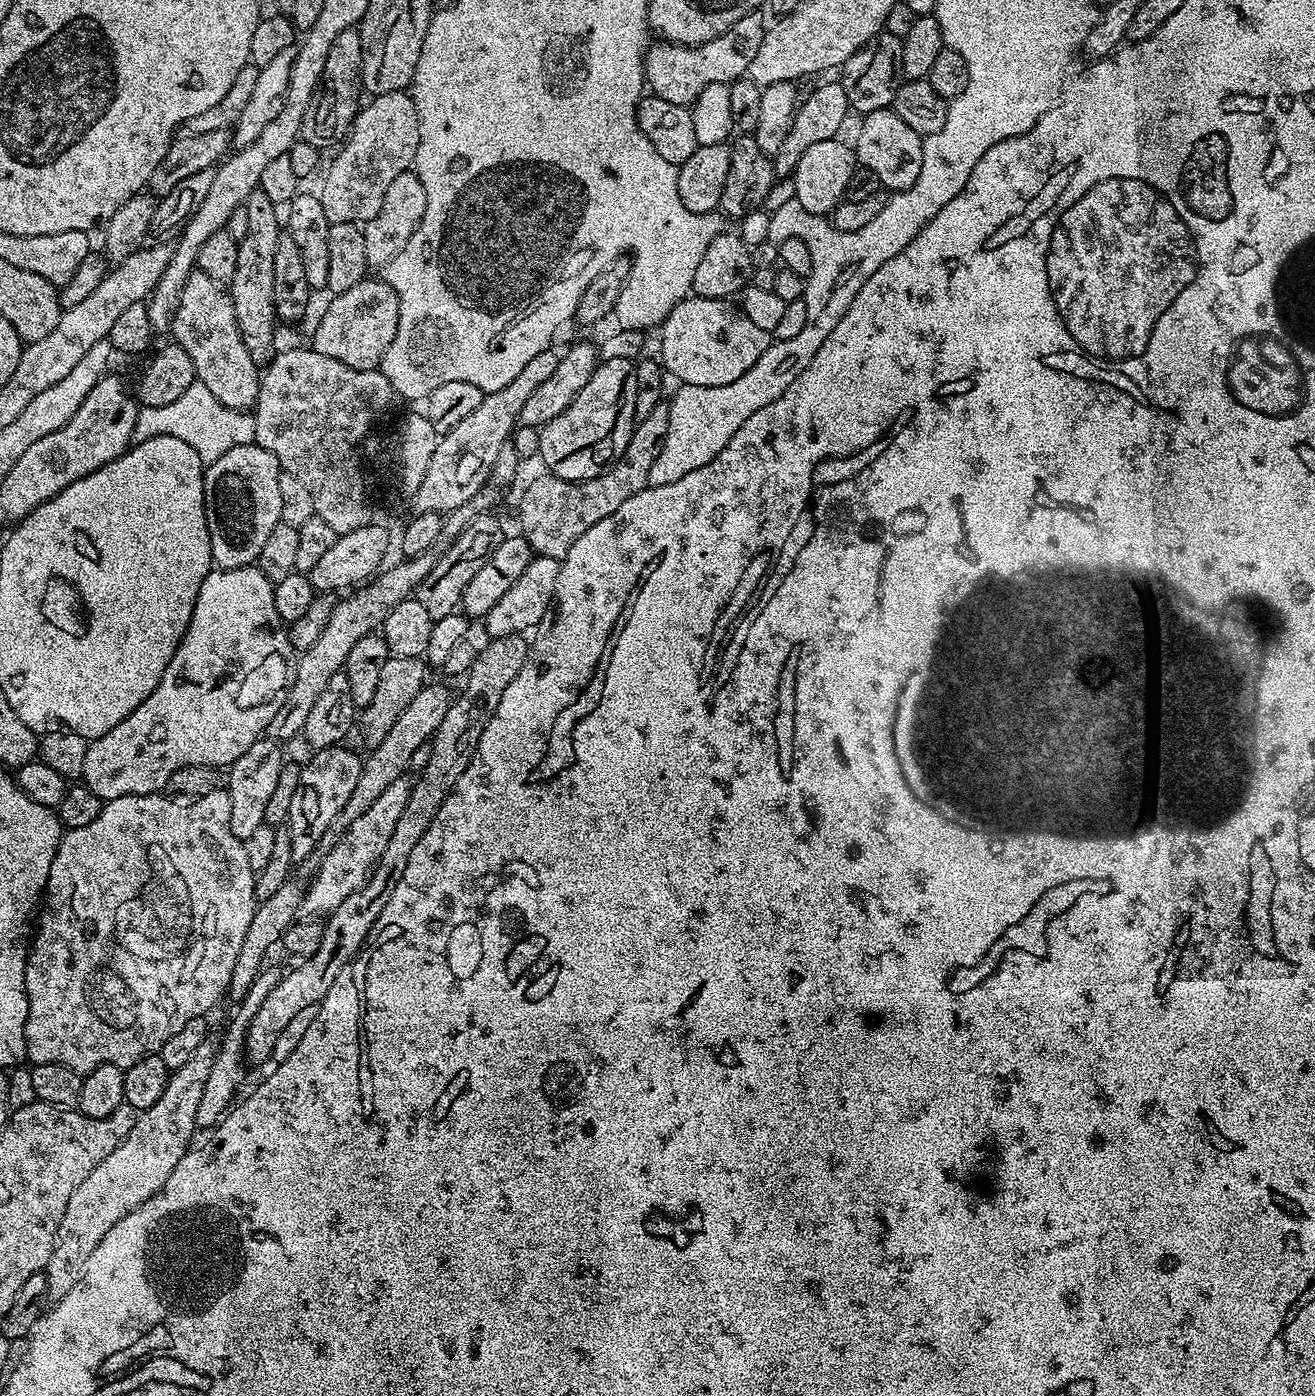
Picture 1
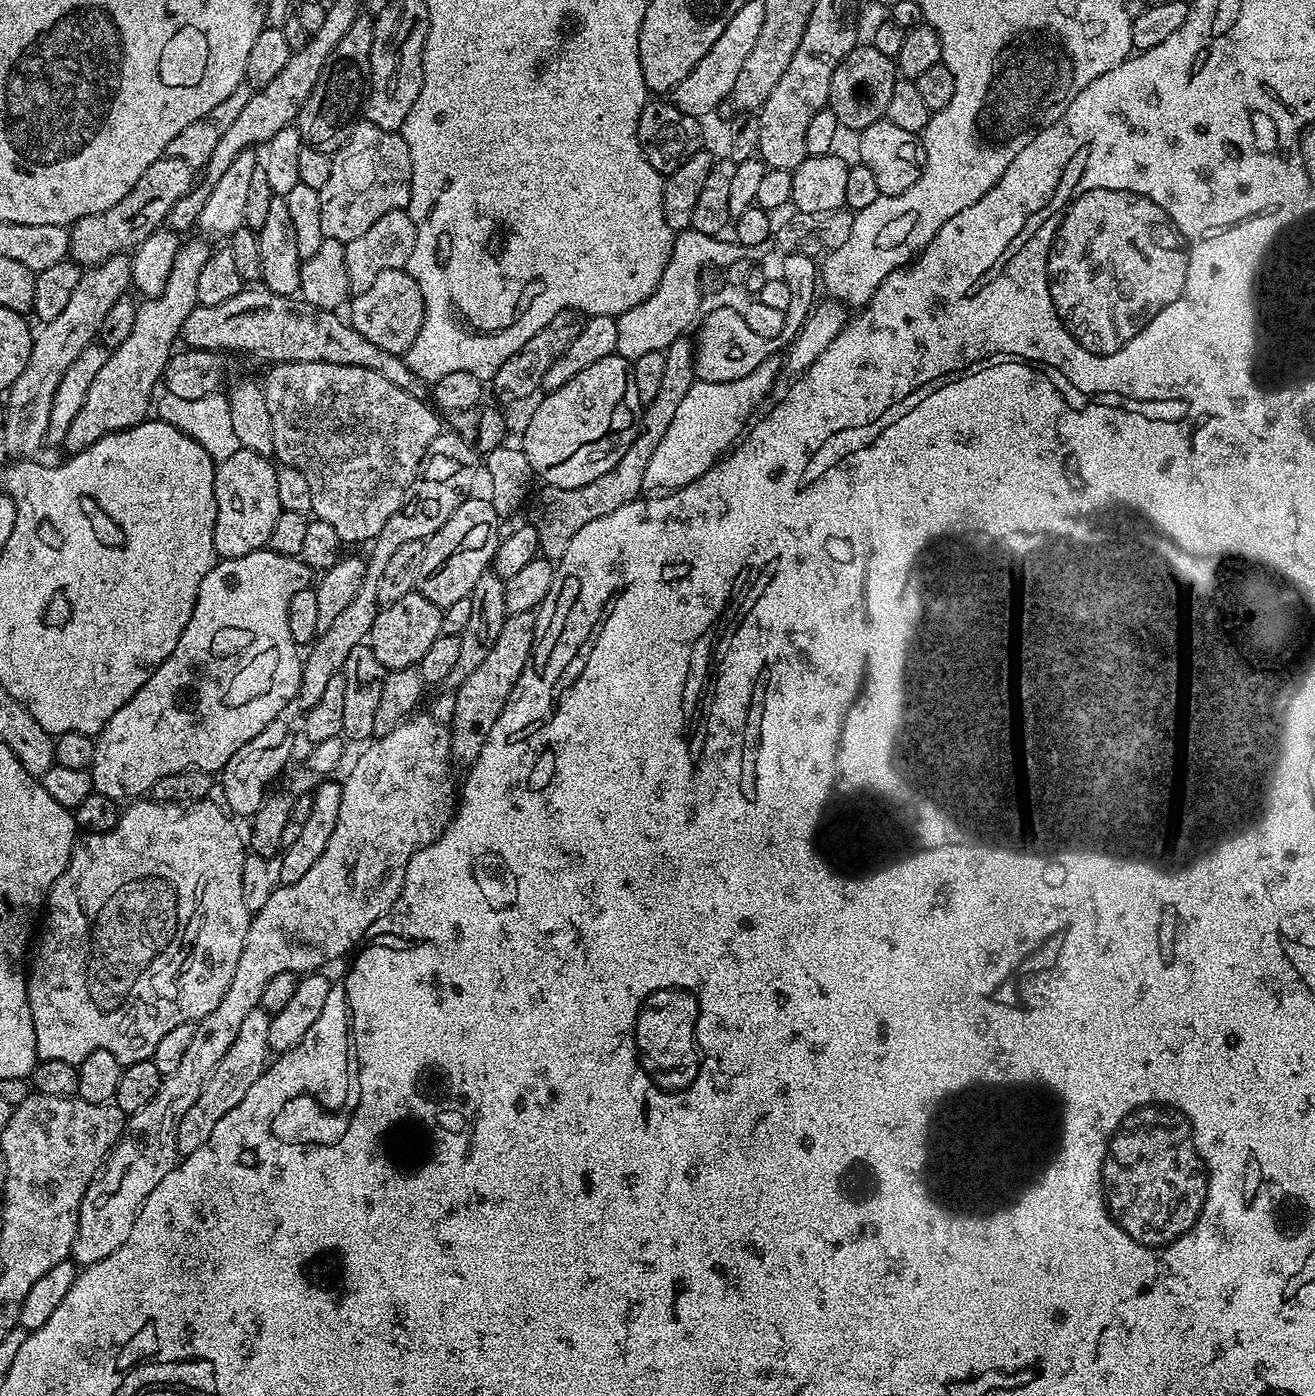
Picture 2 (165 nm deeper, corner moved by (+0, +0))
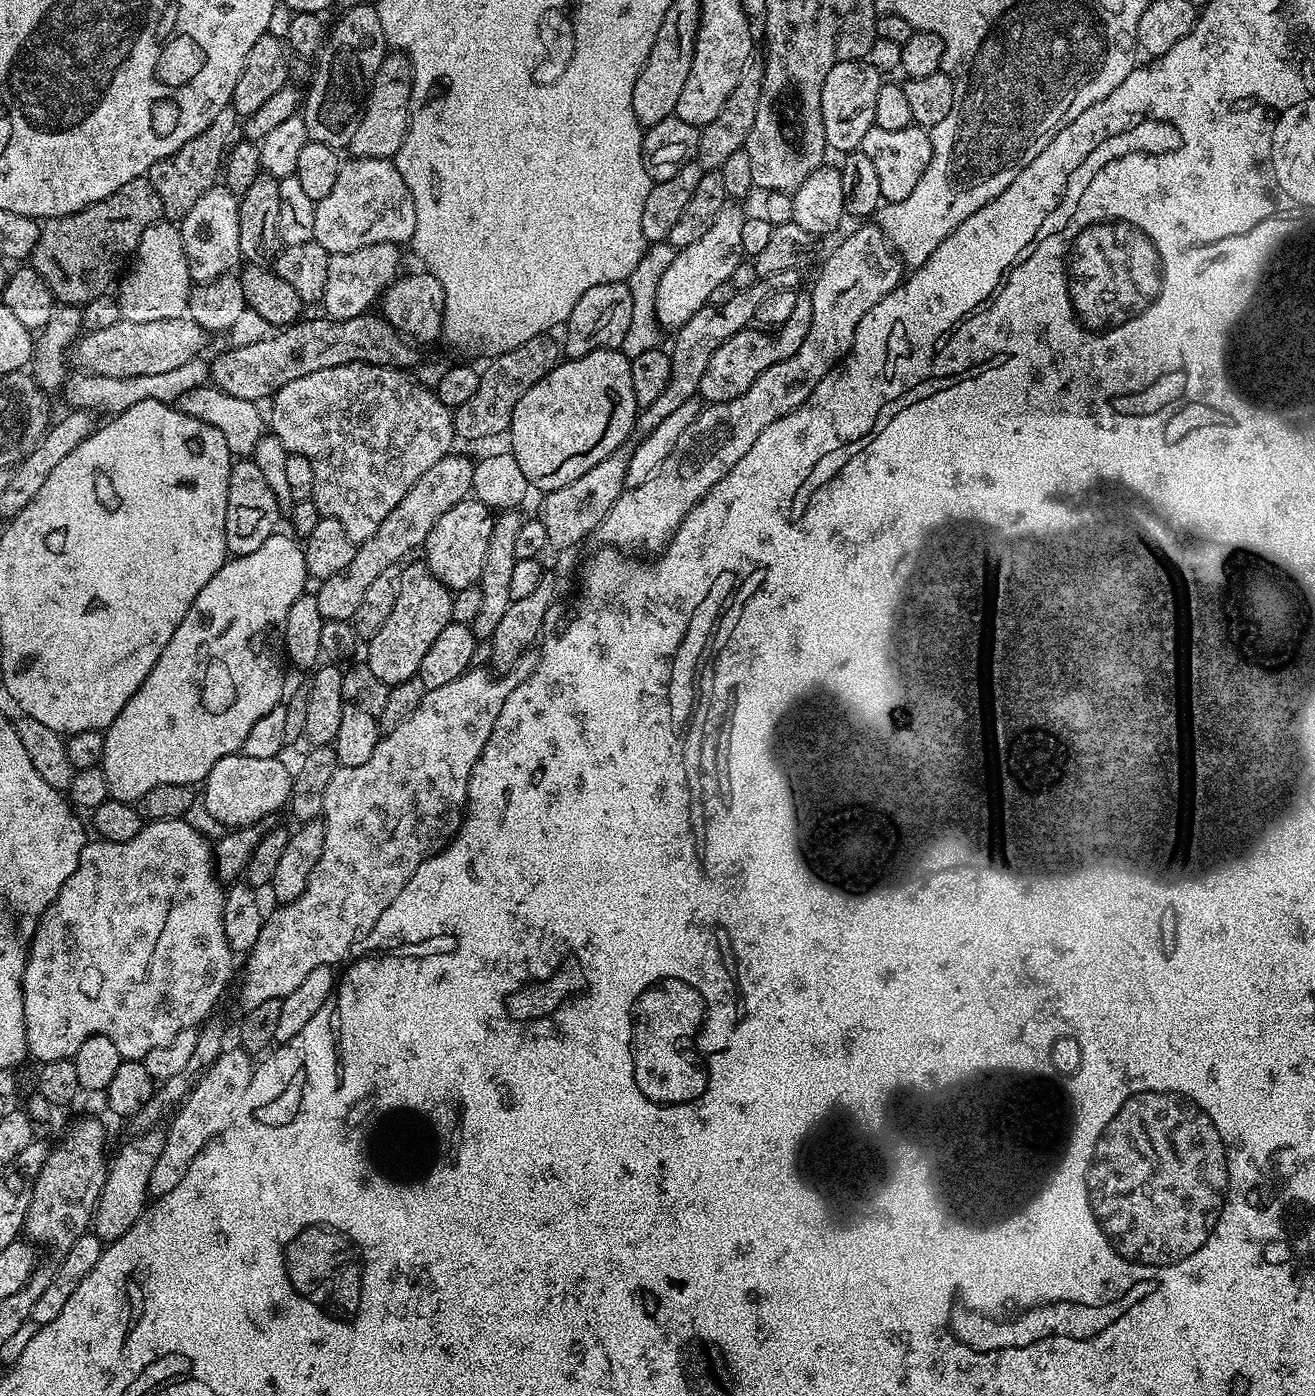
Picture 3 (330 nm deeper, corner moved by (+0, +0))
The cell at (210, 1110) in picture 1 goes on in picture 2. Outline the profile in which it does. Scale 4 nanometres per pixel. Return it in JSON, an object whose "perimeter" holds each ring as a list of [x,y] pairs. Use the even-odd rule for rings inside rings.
{"perimeter":[[[258,1007],[246,1014],[238,1029],[238,1038],[230,1042],[230,1050],[226,1050],[218,1066],[214,1066],[210,1078],[194,1101],[194,1106],[190,1106],[190,1110],[186,1110],[186,1114],[182,1114],[182,1118],[176,1123],[176,1151],[181,1157],[194,1154],[194,1150],[198,1150],[198,1146],[202,1146],[206,1138],[210,1138],[214,1126],[218,1126],[218,1122],[222,1122],[222,1118],[226,1118],[226,1114],[230,1114],[230,1110],[234,1110],[234,1106],[238,1106],[238,1102],[246,1098],[246,1090],[250,1090],[250,1086],[254,1086],[254,1082],[258,1082],[258,1078],[264,1073],[270,1060],[268,1039],[271,1021],[272,1017],[265,1008]]]}

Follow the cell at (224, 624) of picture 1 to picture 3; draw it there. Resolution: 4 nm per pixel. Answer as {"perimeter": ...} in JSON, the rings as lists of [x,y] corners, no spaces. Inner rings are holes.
{"perimeter":[[[280,535],[266,538],[254,554],[225,560],[218,574],[194,598],[190,614],[182,618],[182,626],[166,642],[166,650],[154,662],[154,670],[146,674],[146,682],[138,686],[134,698],[122,706],[122,714],[104,732],[102,767],[111,799],[135,802],[146,790],[154,790],[159,784],[199,785],[205,781],[211,762],[239,753],[254,722],[281,703],[285,695],[286,614],[293,599],[301,595],[300,580],[307,581],[309,574],[301,545],[291,535]]]}

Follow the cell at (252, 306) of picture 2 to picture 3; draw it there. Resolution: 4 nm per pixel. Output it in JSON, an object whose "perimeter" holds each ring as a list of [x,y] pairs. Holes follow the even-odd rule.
{"perimeter":[[[187,316],[163,318],[154,322],[119,320],[106,330],[81,335],[74,348],[81,369],[102,374],[106,378],[138,378],[142,374],[163,374],[197,359],[210,340],[209,332]]]}

